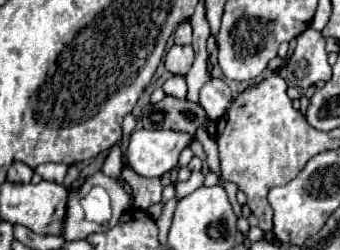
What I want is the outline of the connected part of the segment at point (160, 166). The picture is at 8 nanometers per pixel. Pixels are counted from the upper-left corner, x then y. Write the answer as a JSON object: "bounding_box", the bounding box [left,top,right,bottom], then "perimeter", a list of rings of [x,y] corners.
{"bounding_box":[122,131,192,177],"perimeter":[[[132,131],[122,165],[130,167],[140,177],[162,177],[166,171],[176,167],[180,151],[188,147],[190,141],[192,137],[182,131]]]}

